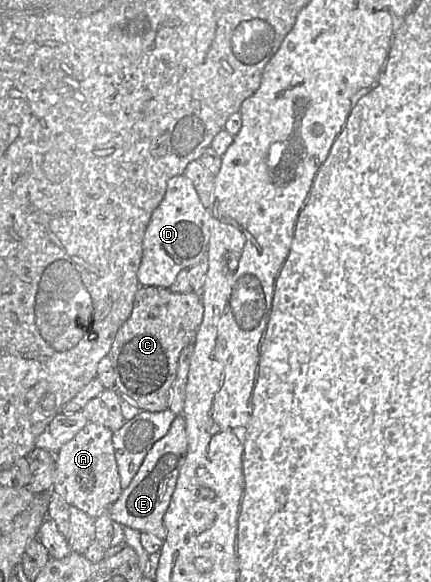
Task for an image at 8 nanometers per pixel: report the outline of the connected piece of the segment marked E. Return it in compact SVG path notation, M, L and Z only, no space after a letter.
M182 414L173 420L168 433L155 442L147 453L138 472L120 497L108 508L111 519L123 526L140 532L153 534L164 542L167 530L164 526L164 514L170 504L176 487L180 469L188 450L186 421Z

